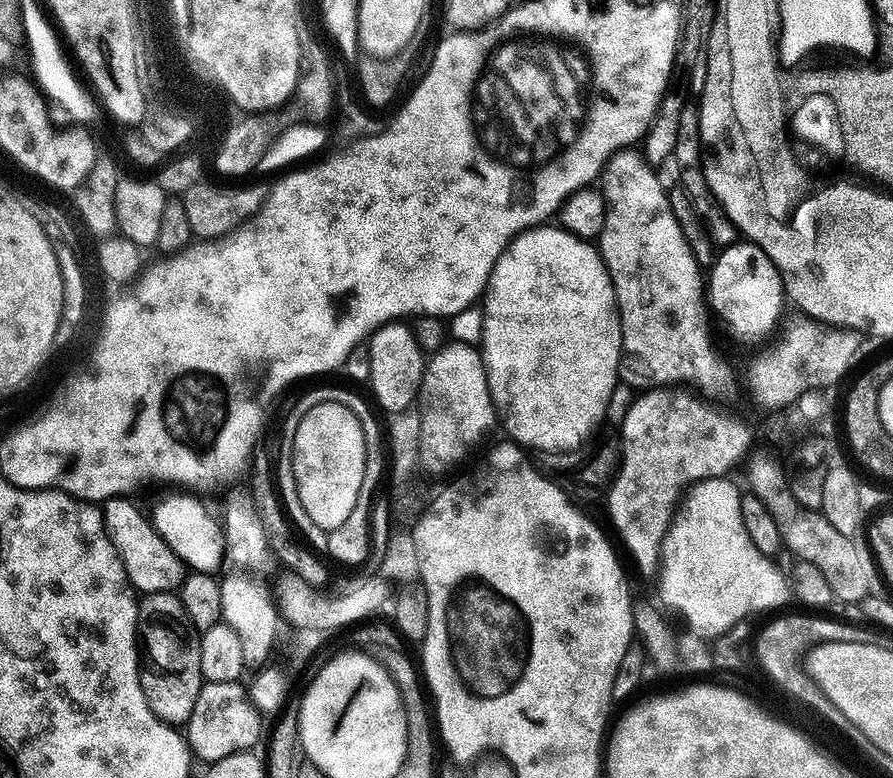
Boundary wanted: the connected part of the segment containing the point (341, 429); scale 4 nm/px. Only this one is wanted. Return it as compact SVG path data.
M328 401L314 406L303 415L294 431L292 460L294 481L297 483L298 496L307 523L321 528L321 533L324 534L342 526L342 522L349 517L350 510L354 510L354 502L358 502L358 494L362 490L362 478L366 470L366 442L358 418L338 402Z

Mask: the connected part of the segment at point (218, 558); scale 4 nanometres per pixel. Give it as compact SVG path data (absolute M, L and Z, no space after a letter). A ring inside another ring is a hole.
M180 490L174 494L162 497L150 511L150 519L153 527L183 563L191 570L196 572L215 573L216 568L224 562L224 537L221 525L214 520L207 508L194 496L182 494Z

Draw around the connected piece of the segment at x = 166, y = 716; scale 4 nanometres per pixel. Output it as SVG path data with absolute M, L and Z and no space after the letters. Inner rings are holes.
M175 591L147 593L147 595L139 601L139 606L136 634L138 637L138 647L142 653L140 657L140 681L142 682L142 690L146 694L146 702L150 702L150 710L154 710L154 714L158 714L158 718L166 721L167 724L173 726L187 725L190 714L194 714L194 706L198 702L200 689L203 688L206 683L204 675L202 674L202 666L200 665L200 636L198 635L197 629L193 628L191 622L188 621L186 610L182 606L179 595L177 595Z

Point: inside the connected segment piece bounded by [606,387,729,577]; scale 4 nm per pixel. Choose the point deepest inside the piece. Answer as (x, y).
(665, 446)

